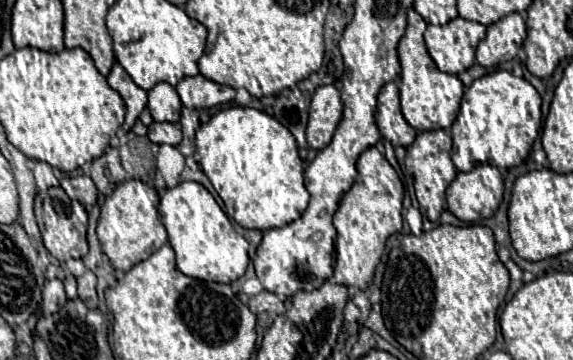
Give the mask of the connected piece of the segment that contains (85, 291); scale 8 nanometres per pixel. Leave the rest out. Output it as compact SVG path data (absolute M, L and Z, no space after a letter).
M88 269L82 277L78 277L78 297L90 307L96 309L98 295L96 295L96 275Z

